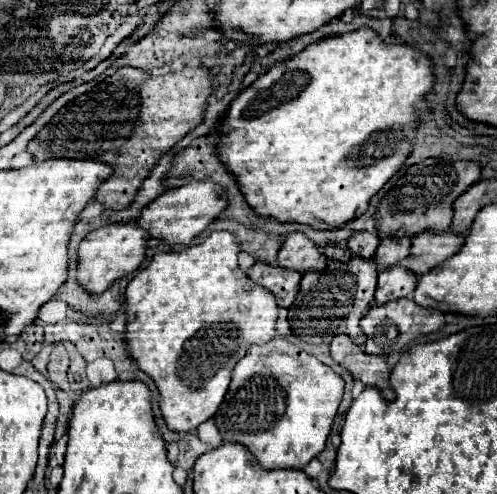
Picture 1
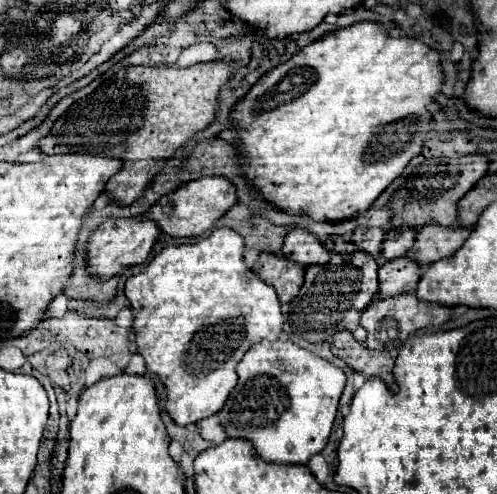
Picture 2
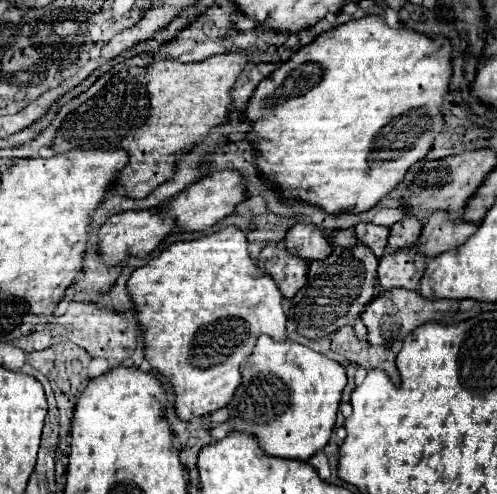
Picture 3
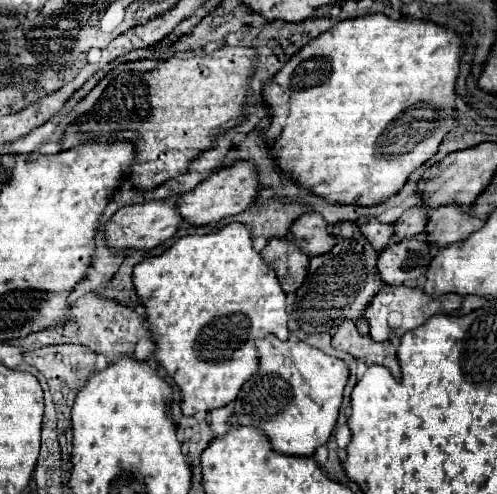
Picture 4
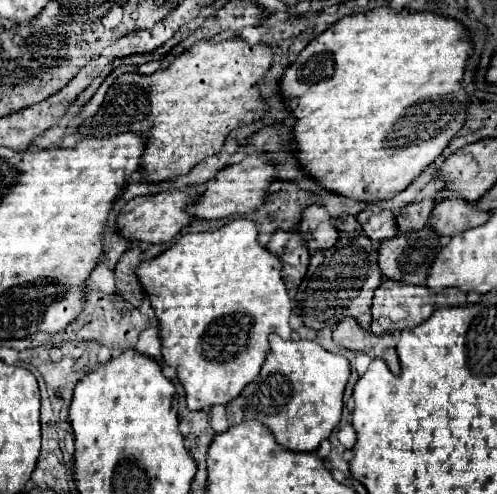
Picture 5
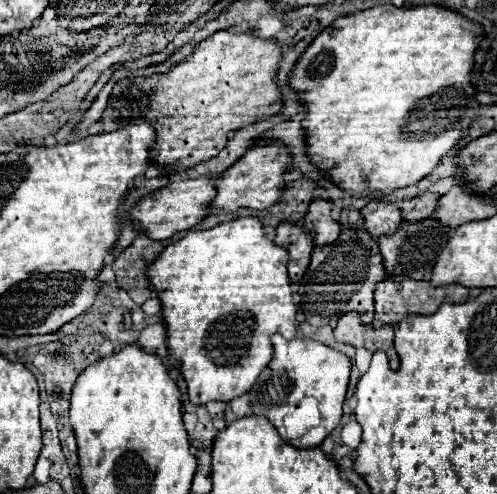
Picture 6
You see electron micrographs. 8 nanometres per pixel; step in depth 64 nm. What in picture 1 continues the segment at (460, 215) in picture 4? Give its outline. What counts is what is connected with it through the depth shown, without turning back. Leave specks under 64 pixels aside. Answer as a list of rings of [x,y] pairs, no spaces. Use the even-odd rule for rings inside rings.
[[[422,232],[412,240],[410,254],[400,262],[404,268],[416,274],[428,274],[432,268],[448,260],[448,256],[454,256],[458,248],[462,246],[464,238],[444,232],[444,234],[432,234],[432,232]]]

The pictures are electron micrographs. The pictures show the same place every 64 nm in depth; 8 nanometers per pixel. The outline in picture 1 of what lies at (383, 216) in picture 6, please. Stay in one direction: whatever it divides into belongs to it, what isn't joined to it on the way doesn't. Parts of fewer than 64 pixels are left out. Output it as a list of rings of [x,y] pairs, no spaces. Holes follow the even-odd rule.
[[[358,232],[348,240],[346,246],[350,248],[352,256],[360,256],[360,258],[368,260],[368,258],[374,256],[378,242],[380,242],[380,238],[378,238],[376,232]]]

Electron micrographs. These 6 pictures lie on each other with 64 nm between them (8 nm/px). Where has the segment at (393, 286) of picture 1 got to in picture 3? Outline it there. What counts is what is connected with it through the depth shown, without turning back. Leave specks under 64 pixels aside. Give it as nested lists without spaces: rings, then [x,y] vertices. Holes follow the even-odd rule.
[[[412,248],[398,250],[394,254],[384,254],[378,264],[378,280],[382,290],[406,288],[418,290],[420,278],[426,268],[426,256]]]

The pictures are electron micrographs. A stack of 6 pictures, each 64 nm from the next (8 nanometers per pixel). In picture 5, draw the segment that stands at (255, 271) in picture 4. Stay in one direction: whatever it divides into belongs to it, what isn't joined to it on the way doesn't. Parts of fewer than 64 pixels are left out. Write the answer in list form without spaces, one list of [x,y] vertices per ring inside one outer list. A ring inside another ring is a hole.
[[[232,220],[216,232],[184,234],[160,256],[140,262],[136,276],[158,320],[162,358],[176,368],[186,390],[188,410],[204,410],[234,400],[258,376],[268,350],[268,334],[276,332],[282,340],[292,334],[288,324],[292,302],[282,280],[280,258],[258,244],[258,226],[250,220]]]

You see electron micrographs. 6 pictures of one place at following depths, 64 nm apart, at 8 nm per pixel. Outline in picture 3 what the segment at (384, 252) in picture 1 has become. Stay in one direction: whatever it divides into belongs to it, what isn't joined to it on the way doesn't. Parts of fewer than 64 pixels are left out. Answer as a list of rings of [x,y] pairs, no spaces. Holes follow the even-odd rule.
[[[404,216],[390,228],[386,252],[396,252],[400,248],[406,248],[408,244],[416,244],[420,232],[422,232],[422,222],[414,220],[412,216]]]

